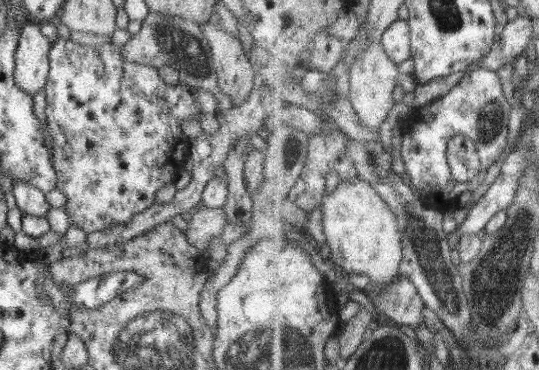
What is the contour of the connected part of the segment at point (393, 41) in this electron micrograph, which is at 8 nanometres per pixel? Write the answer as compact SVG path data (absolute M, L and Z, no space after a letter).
M398 19L386 31L382 41L387 48L388 54L399 64L415 56L413 32L409 19Z

